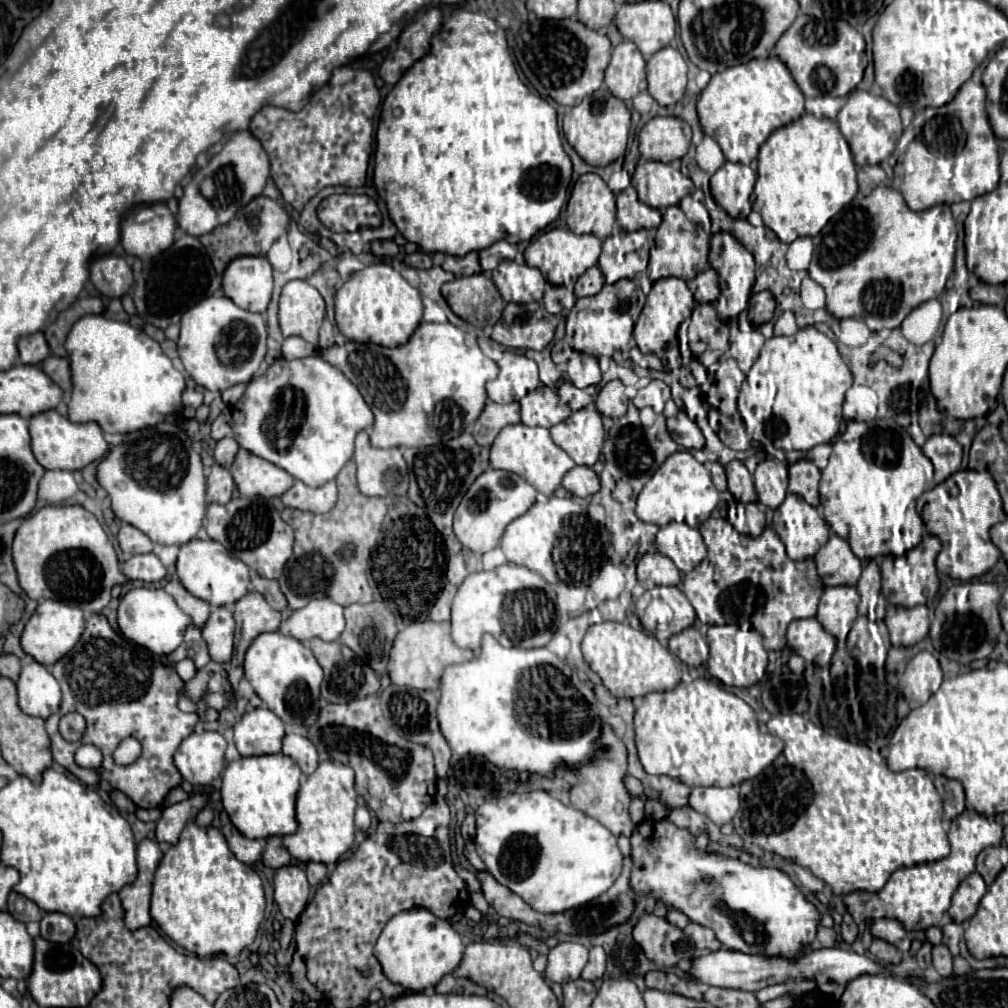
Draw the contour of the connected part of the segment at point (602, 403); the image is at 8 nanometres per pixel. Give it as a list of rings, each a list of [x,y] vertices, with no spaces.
[[[621,380],[607,382],[595,400],[595,408],[599,414],[609,416],[609,418],[621,418],[627,412],[629,398],[625,396],[625,386]]]

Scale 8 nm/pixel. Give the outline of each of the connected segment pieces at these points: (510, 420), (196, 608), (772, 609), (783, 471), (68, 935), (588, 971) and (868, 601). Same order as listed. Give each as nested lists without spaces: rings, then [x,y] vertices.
[[[489,400],[473,426],[473,430],[475,430],[473,438],[481,446],[491,446],[495,436],[501,432],[501,428],[505,428],[509,424],[517,424],[517,422],[521,422],[519,402],[497,404],[497,402]]]
[[[169,580],[169,582],[165,584],[165,592],[169,592],[169,594],[175,598],[177,606],[179,606],[185,614],[191,616],[191,620],[193,620],[191,624],[193,624],[195,628],[203,628],[203,626],[205,626],[205,622],[207,622],[207,618],[209,618],[209,614],[211,614],[211,606],[209,606],[205,600],[199,600],[199,598],[195,598],[193,594],[189,594],[189,592],[181,586],[179,580]]]
[[[709,518],[709,520],[705,520],[705,522],[701,524],[699,532],[701,532],[705,544],[707,544],[709,554],[707,554],[707,558],[705,558],[697,568],[693,568],[691,572],[687,572],[685,578],[683,578],[683,592],[685,592],[685,596],[689,598],[691,606],[695,608],[697,618],[699,618],[701,622],[705,622],[705,624],[745,624],[745,622],[749,622],[749,616],[751,616],[751,626],[763,636],[765,648],[767,648],[767,650],[783,650],[783,648],[785,648],[785,630],[787,630],[789,622],[795,620],[795,618],[813,618],[813,616],[817,614],[817,604],[819,604],[819,598],[821,598],[821,592],[823,592],[823,584],[821,584],[819,576],[817,576],[813,558],[807,558],[807,560],[801,560],[801,562],[789,560],[789,558],[787,558],[787,552],[785,552],[785,546],[781,544],[781,540],[779,540],[779,536],[775,534],[775,530],[769,528],[769,526],[767,526],[759,536],[745,536],[745,534],[739,534],[727,520],[723,520],[723,518]]]
[[[773,460],[759,462],[755,474],[755,492],[757,500],[767,508],[777,508],[785,500],[787,492],[787,466]]]
[[[47,912],[41,920],[41,936],[55,944],[65,944],[75,936],[75,922],[61,912]]]
[[[593,946],[589,950],[589,962],[583,968],[581,978],[583,980],[597,980],[597,978],[603,978],[603,974],[605,974],[605,952],[601,946]]]
[[[871,560],[871,562],[863,568],[863,574],[861,574],[859,582],[857,582],[857,592],[859,596],[861,596],[857,618],[859,618],[859,616],[865,616],[865,618],[867,618],[869,636],[871,636],[871,640],[873,640],[873,644],[875,644],[877,650],[881,650],[881,652],[885,650],[885,658],[883,658],[883,660],[886,661],[891,644],[890,639],[889,642],[883,640],[881,630],[879,630],[879,622],[885,624],[885,614],[883,614],[883,618],[879,618],[879,614],[877,614],[877,604],[879,604],[879,596],[881,596],[879,588],[881,588],[881,572],[877,562]]]

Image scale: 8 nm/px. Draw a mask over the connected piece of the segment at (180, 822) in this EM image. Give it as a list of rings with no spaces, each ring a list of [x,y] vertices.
[[[199,794],[199,796],[191,796],[185,802],[179,802],[179,804],[165,808],[161,820],[157,822],[157,832],[155,832],[157,842],[175,844],[179,840],[179,834],[185,828],[185,824],[205,806],[207,800],[209,800],[207,796]]]

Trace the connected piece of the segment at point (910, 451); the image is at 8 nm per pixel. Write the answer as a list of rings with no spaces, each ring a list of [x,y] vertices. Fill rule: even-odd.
[[[893,420],[849,422],[845,434],[833,442],[827,468],[821,470],[819,492],[825,522],[837,536],[849,542],[859,560],[893,556],[893,572],[901,580],[905,606],[927,604],[939,590],[937,570],[925,572],[931,574],[927,576],[927,584],[923,584],[923,572],[917,570],[921,566],[921,546],[917,544],[922,540],[923,522],[915,510],[915,500],[937,486],[932,482],[931,460]]]

